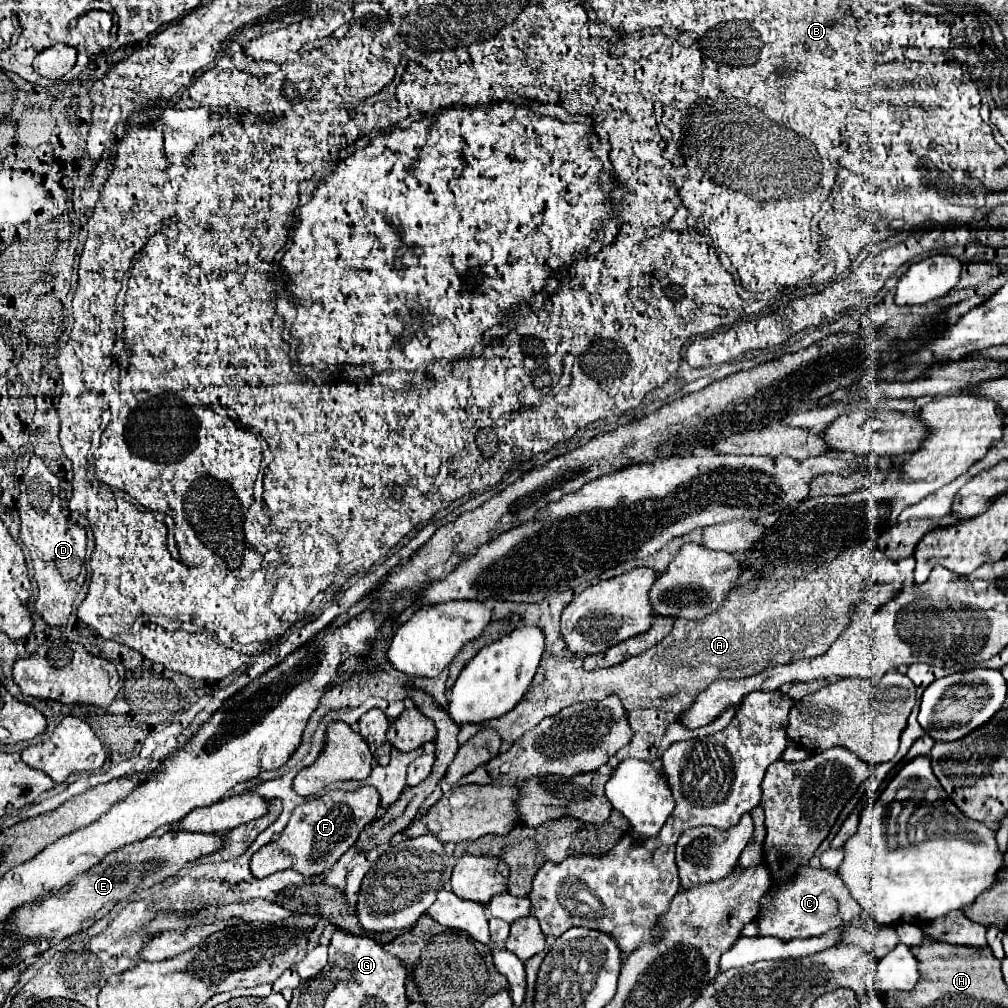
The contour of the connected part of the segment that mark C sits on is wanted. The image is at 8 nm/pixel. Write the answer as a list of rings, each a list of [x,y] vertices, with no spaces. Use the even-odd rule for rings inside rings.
[[[802,868],[792,880],[786,880],[780,886],[770,888],[762,896],[758,926],[762,936],[776,936],[784,942],[794,938],[812,938],[820,936],[836,926],[848,924],[862,912],[860,904],[848,894],[844,882],[836,872]]]

